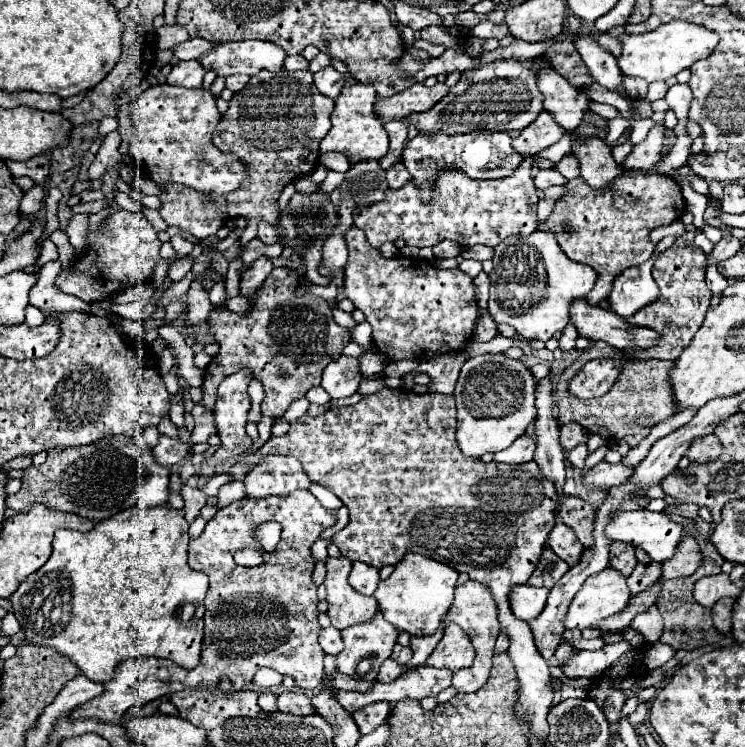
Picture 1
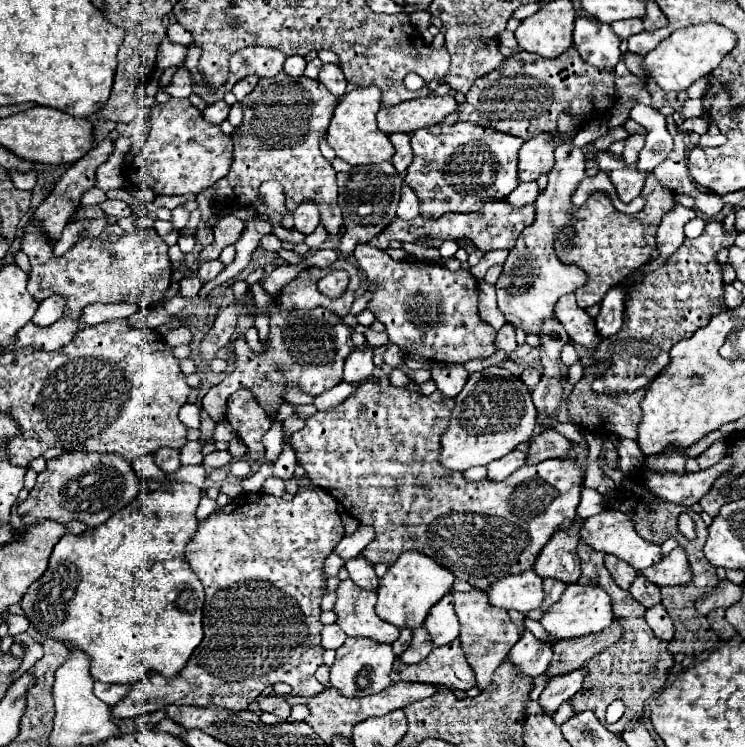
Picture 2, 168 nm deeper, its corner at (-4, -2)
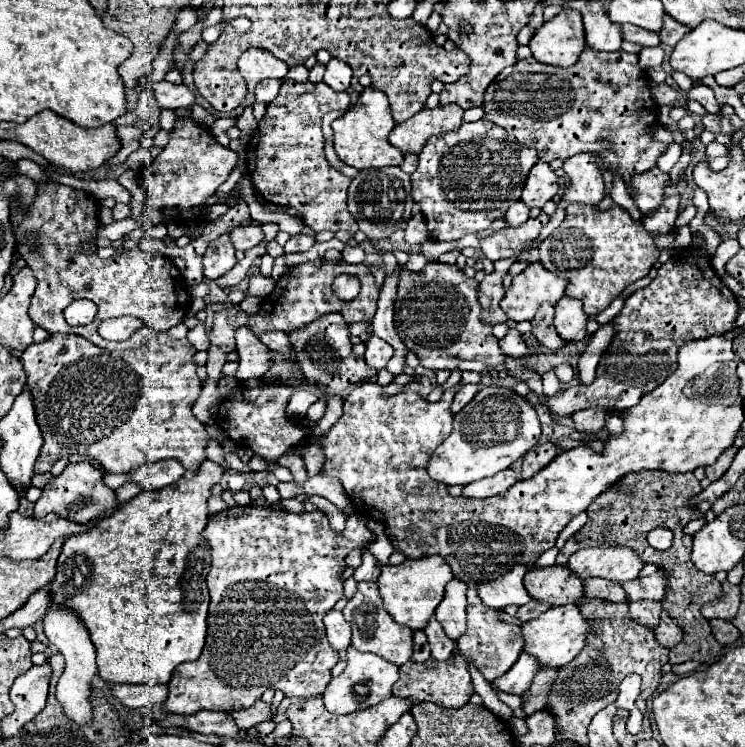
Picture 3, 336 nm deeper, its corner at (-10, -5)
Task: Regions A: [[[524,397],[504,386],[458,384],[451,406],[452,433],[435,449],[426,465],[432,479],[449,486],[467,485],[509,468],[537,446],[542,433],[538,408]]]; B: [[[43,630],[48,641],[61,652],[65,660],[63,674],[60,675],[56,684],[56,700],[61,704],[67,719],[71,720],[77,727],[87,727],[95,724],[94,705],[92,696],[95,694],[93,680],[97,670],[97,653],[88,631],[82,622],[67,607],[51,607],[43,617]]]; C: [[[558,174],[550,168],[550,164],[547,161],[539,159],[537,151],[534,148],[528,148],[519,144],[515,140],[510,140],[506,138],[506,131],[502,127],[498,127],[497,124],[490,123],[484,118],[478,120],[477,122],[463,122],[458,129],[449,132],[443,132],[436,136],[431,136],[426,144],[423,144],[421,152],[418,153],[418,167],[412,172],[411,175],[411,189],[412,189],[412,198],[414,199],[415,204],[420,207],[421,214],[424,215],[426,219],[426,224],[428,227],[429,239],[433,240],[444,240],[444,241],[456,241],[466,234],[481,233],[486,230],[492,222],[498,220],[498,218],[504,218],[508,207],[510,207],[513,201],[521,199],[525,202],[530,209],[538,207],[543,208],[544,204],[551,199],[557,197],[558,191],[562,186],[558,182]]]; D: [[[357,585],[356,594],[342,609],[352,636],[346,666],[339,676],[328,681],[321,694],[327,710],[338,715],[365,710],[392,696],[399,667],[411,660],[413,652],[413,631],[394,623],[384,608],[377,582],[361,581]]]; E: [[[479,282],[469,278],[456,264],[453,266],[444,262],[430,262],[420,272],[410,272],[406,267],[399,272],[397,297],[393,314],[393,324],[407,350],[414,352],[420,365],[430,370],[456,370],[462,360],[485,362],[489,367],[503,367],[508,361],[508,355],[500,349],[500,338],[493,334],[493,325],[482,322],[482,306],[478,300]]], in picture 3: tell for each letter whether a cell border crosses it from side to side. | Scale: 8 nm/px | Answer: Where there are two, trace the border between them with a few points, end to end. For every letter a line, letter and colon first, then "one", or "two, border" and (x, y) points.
A: two, border (483, 385), (468, 401), (453, 414)
B: one
C: two, border (538, 158), (529, 169), (522, 184), (521, 198)
D: two, border (351, 646), (358, 650), (369, 651), (384, 657), (398, 667)
E: one

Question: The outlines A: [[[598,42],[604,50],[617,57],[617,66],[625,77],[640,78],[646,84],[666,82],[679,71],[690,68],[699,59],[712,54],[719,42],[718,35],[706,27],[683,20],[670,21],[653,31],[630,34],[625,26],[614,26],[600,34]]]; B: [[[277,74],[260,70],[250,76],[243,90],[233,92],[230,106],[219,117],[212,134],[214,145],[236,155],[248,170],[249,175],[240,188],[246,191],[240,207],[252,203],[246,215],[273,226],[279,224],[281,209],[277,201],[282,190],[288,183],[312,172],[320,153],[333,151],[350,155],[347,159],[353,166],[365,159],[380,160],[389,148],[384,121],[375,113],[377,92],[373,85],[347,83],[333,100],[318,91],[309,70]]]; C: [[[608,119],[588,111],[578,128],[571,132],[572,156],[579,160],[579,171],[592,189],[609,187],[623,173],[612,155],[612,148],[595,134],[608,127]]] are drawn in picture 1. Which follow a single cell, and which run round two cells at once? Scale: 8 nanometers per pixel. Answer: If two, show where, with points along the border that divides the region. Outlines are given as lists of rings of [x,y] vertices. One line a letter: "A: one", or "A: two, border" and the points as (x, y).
A: two, border (605, 33), (614, 36), (621, 45), (621, 51), (617, 58)
B: two, border (335, 100), (329, 114), (330, 127), (319, 142), (318, 150), (320, 152)
C: one

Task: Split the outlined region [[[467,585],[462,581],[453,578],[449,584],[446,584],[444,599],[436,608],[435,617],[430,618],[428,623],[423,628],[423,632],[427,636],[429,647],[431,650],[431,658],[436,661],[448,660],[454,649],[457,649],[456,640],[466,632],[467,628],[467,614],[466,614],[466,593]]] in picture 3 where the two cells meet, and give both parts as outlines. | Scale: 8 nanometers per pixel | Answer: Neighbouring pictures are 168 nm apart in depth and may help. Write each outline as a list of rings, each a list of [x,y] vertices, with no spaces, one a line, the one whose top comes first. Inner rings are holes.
[[[453,578],[446,584],[444,599],[435,611],[435,619],[441,624],[450,640],[456,641],[467,628],[467,585]]]
[[[435,617],[430,618],[423,628],[423,632],[427,636],[429,647],[431,650],[431,658],[436,661],[448,660],[454,649],[457,649],[456,642],[450,640],[444,633],[441,624]]]

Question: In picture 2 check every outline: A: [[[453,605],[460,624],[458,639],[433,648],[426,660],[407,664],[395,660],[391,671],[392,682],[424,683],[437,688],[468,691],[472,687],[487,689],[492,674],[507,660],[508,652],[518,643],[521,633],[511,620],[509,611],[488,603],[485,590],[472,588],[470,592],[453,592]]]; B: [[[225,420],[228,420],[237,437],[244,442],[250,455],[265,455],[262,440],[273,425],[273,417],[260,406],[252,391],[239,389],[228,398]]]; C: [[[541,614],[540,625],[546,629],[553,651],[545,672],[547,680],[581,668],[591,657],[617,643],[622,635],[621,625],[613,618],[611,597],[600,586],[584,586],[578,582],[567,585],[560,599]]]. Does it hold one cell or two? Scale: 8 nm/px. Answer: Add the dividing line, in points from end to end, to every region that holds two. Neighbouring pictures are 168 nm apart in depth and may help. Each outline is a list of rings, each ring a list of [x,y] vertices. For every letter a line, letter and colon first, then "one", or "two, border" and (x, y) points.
A: two, border (458, 639), (465, 660), (474, 675), (476, 686)
B: one
C: two, border (615, 621), (599, 632), (575, 638), (560, 639), (552, 644)

